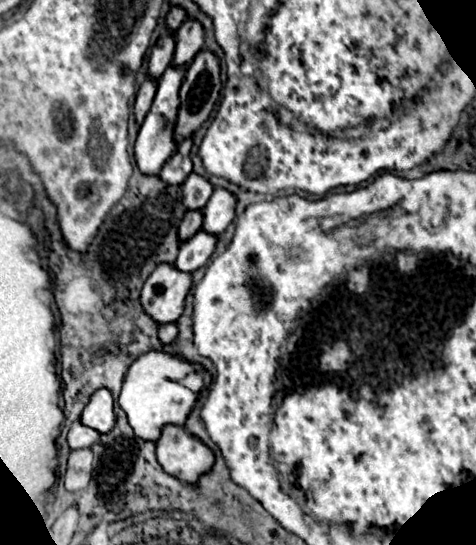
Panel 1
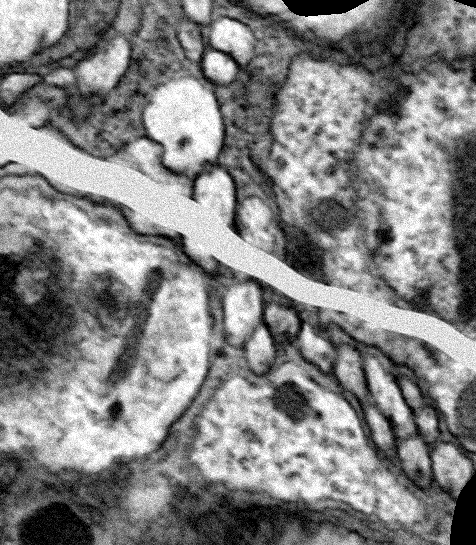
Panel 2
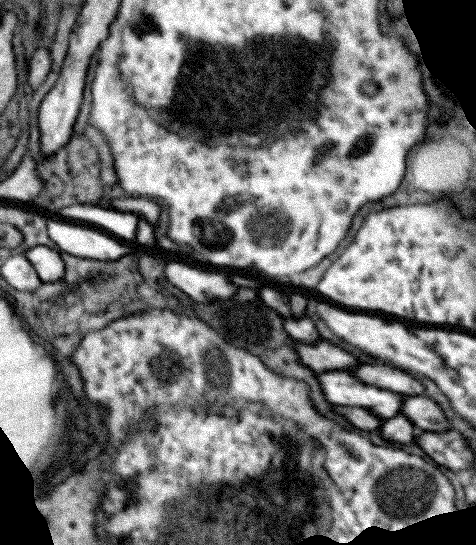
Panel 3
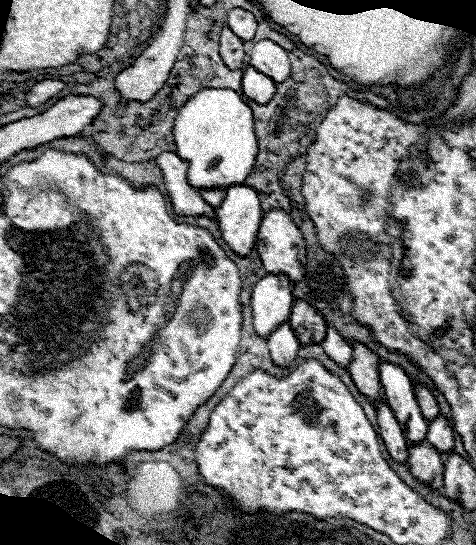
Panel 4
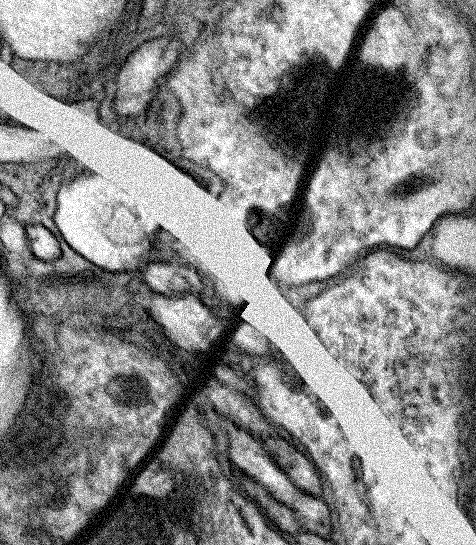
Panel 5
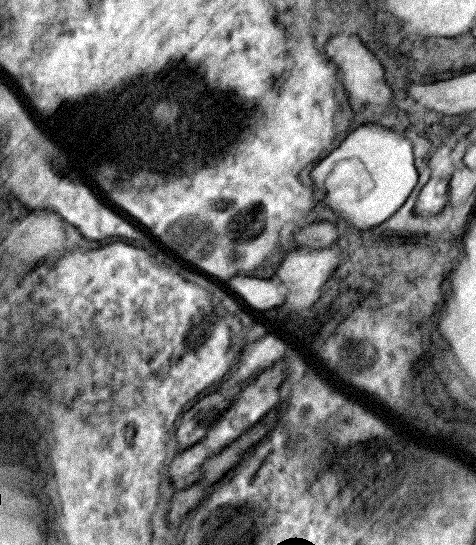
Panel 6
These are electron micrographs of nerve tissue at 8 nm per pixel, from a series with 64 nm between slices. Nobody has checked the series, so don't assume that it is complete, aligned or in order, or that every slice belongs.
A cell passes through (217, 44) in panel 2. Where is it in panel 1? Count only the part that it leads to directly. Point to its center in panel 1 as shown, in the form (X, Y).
(78, 437)

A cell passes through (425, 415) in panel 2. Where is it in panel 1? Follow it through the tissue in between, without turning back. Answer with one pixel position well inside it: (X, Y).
(160, 57)

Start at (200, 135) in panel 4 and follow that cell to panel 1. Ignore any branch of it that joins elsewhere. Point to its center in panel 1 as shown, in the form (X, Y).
(152, 398)

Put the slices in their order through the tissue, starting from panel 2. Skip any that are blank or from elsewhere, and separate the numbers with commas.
2, 4, 3, 5, 6, 1

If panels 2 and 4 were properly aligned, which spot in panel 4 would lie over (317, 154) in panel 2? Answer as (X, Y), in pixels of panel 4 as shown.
(347, 186)

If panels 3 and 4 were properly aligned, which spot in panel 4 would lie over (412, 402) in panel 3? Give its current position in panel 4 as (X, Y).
(411, 441)

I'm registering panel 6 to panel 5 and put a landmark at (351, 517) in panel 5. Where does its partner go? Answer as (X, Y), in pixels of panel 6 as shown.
(139, 481)

